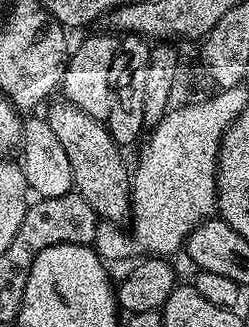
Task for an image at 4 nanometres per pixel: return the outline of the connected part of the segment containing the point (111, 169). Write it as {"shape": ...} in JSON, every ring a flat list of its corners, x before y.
{"shape":[[60,102,48,104,50,107,47,120,52,132,59,137,59,142,63,145,68,160,71,161,71,173,76,194,81,195,83,201,87,201,87,205,91,205,91,209,95,209,98,220,118,225,124,224,124,219,126,222,130,218,133,209,133,176,130,164,125,164,125,159,121,156,124,155,122,148,118,147,117,142,111,137,108,126,102,120,83,113,83,109,79,109,74,103]]}

